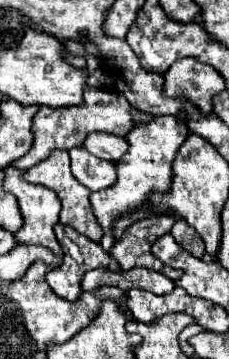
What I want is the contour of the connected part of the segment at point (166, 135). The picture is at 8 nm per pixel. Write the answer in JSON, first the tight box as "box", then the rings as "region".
{"box":[91,115,189,251],"region":[[[163,115],[163,117],[155,117],[149,123],[137,123],[127,135],[125,139],[129,141],[129,151],[127,155],[123,155],[121,161],[117,161],[117,181],[115,185],[103,189],[103,191],[95,191],[91,193],[91,205],[93,205],[93,213],[99,221],[99,225],[103,225],[103,239],[101,239],[101,247],[103,251],[109,251],[113,245],[113,235],[111,235],[111,227],[113,223],[127,211],[141,207],[151,191],[167,191],[173,179],[173,161],[179,153],[181,143],[187,139],[189,129],[187,125],[183,125],[183,121],[179,121],[175,115]]]}

